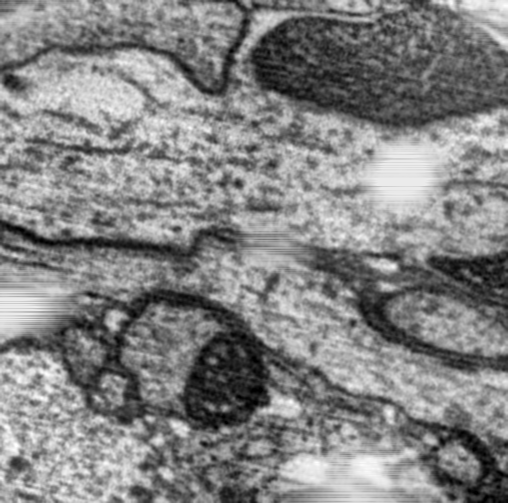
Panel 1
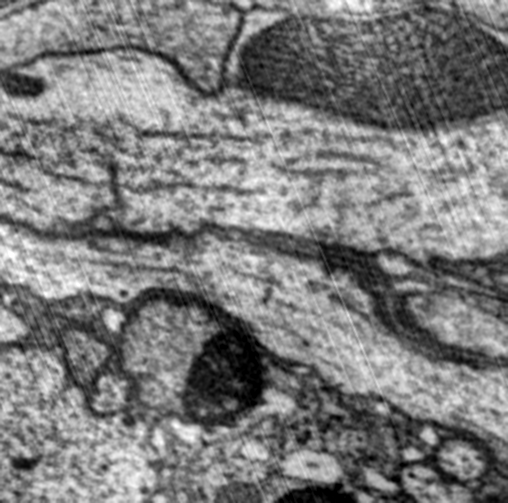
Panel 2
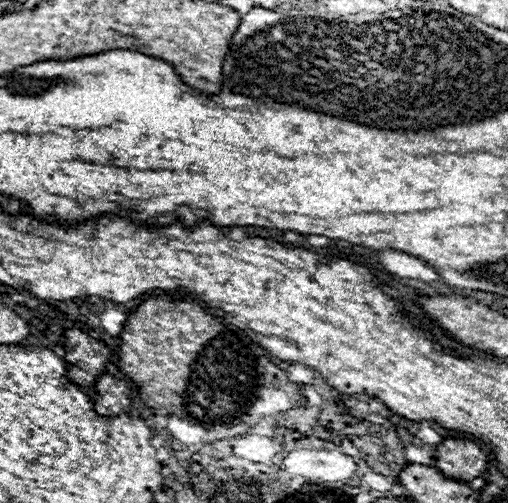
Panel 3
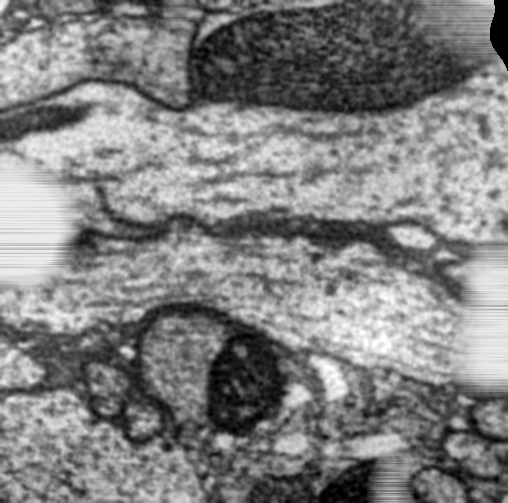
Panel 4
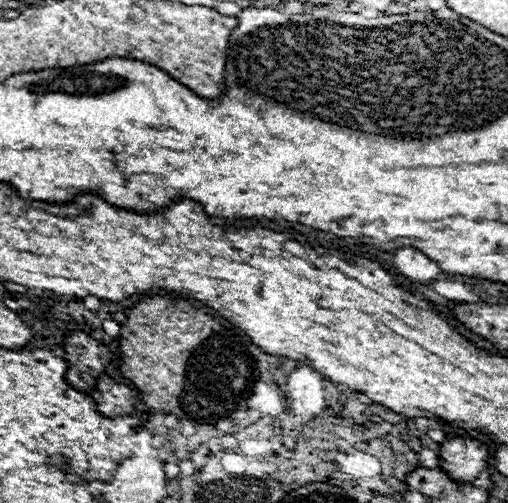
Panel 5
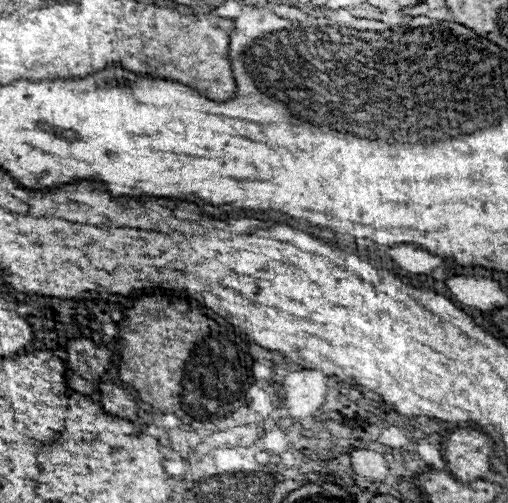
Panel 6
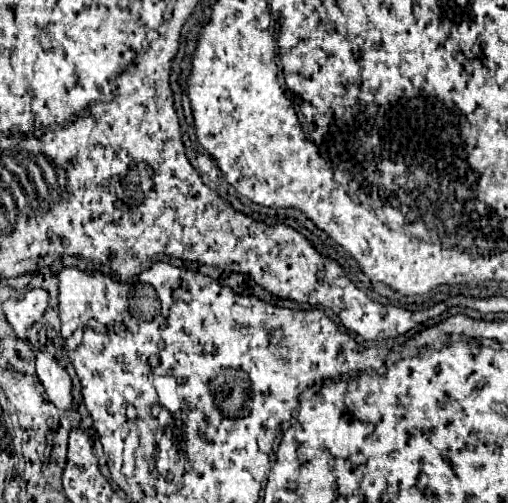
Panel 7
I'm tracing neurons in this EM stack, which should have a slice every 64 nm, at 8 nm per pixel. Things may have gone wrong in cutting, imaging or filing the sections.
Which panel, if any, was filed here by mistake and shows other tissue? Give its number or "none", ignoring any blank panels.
7

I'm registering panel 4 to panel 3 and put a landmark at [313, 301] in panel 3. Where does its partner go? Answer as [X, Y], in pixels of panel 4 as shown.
[321, 289]

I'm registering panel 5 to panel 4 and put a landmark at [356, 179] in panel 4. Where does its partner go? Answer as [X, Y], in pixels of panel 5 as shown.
[368, 199]

